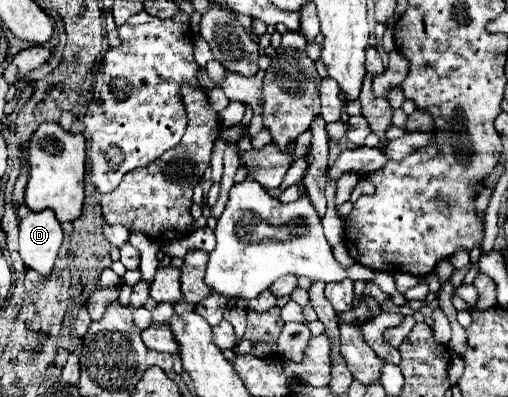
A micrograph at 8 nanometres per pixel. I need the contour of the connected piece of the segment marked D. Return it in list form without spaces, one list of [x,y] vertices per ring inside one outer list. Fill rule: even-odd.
[[[51,210],[27,212],[19,224],[19,254],[27,268],[49,276],[63,242],[61,224]]]

